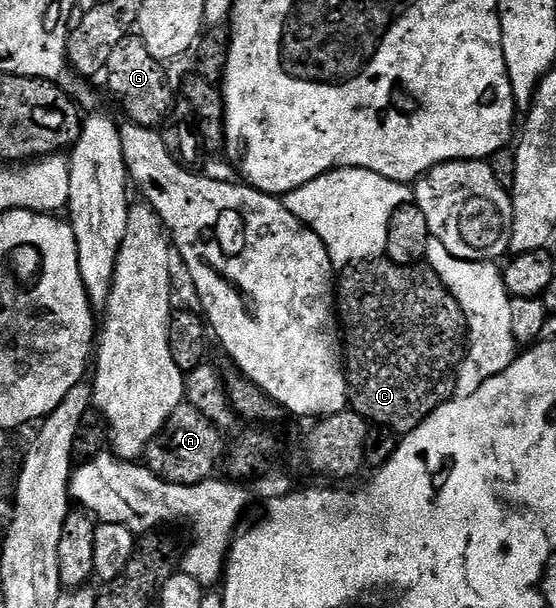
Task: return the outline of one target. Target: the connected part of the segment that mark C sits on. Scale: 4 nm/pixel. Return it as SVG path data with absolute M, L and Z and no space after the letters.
M386 259L356 261L348 265L337 277L337 317L341 322L341 341L345 346L345 368L347 371L347 387L349 405L356 413L360 413L368 423L383 426L399 435L413 432L416 427L437 407L455 397L455 380L459 374L459 365L463 362L465 350L469 344L467 318L464 317L457 299L451 294L448 282L443 282L427 263L418 265L398 265Z

